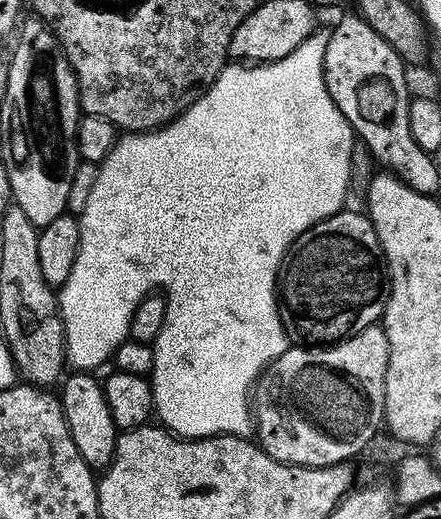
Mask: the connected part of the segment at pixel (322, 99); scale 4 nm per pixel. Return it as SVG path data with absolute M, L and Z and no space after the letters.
M317 30L313 35L307 37L301 45L296 46L291 54L286 57L269 63L254 63L250 66L245 62L229 62L222 68L216 80L210 84L209 89L192 104L186 112L181 113L176 120L162 127L152 129L147 132L129 132L122 135L114 144L113 149L106 154L104 160L101 161L97 169L97 177L95 178L95 186L91 186L91 194L87 198L87 206L83 206L79 217L81 237L78 242L77 256L74 258L73 269L64 285L59 288L59 307L62 320L62 326L65 328L65 358L68 363L77 370L97 370L101 364L101 360L108 361L116 352L120 344L125 343L129 335L129 323L131 322L131 314L137 309L137 303L150 295L154 290L160 290L165 297L165 321L159 330L156 340L153 341L151 347L153 350L153 370L151 373L151 383L153 386L153 407L155 416L164 427L168 428L174 436L184 436L186 438L196 438L198 436L243 436L248 437L254 431L255 421L251 411L251 389L257 383L257 377L269 367L273 361L281 357L283 351L283 333L281 331L281 315L277 312L277 274L281 263L285 261L285 255L288 254L289 248L298 240L305 231L317 224L321 220L325 220L328 216L334 216L336 212L342 211L346 207L345 198L349 193L349 166L351 164L351 152L355 143L355 133L347 118L340 112L339 106L332 100L331 94L328 93L327 86L324 82L324 50L327 46L328 35L321 30Z

